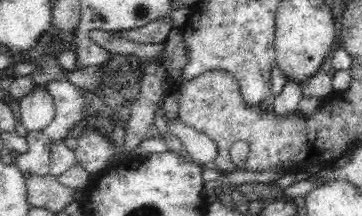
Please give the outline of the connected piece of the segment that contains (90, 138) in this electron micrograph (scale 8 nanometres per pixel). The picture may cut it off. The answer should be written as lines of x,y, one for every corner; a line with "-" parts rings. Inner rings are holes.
97,129
85,130
79,136
77,148
73,151
76,162
89,174
99,174
107,168
107,162
117,153
109,138

